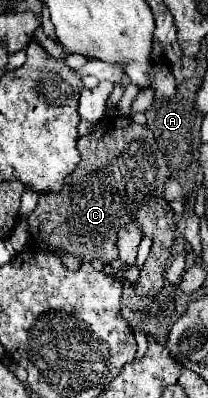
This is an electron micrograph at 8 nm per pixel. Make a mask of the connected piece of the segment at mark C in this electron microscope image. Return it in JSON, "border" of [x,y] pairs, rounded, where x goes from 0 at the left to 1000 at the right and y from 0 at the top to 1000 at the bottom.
{"border":[[[505,291],[447,322],[438,337],[380,342],[370,377],[389,382],[389,407],[380,407],[370,427],[341,442],[322,442],[313,467],[293,472],[293,487],[274,492],[274,487],[236,482],[236,487],[188,492],[178,523],[130,548],[149,603],[188,623],[245,618],[245,623],[303,628],[341,643],[370,643],[380,653],[534,658],[534,653],[572,648],[558,616],[563,578],[611,553],[678,558],[697,593],[731,595],[726,638],[678,673],[678,693],[659,698],[659,749],[668,749],[659,794],[611,794],[611,809],[678,824],[678,799],[716,799],[707,829],[688,829],[688,834],[697,839],[736,834],[755,859],[793,864],[803,839],[841,809],[841,804],[822,804],[822,789],[841,789],[861,774],[899,774],[899,764],[909,764],[909,744],[861,729],[861,709],[870,709],[870,688],[889,683],[889,663],[899,663],[889,653],[899,648],[880,643],[880,648],[851,648],[851,663],[832,658],[841,648],[822,638],[822,613],[841,598],[841,553],[832,553],[832,528],[813,523],[813,513],[774,492],[784,462],[813,447],[803,407],[793,407],[774,377],[755,372],[736,332],[707,317],[649,312],[630,296],[601,296],[601,291]]]}

